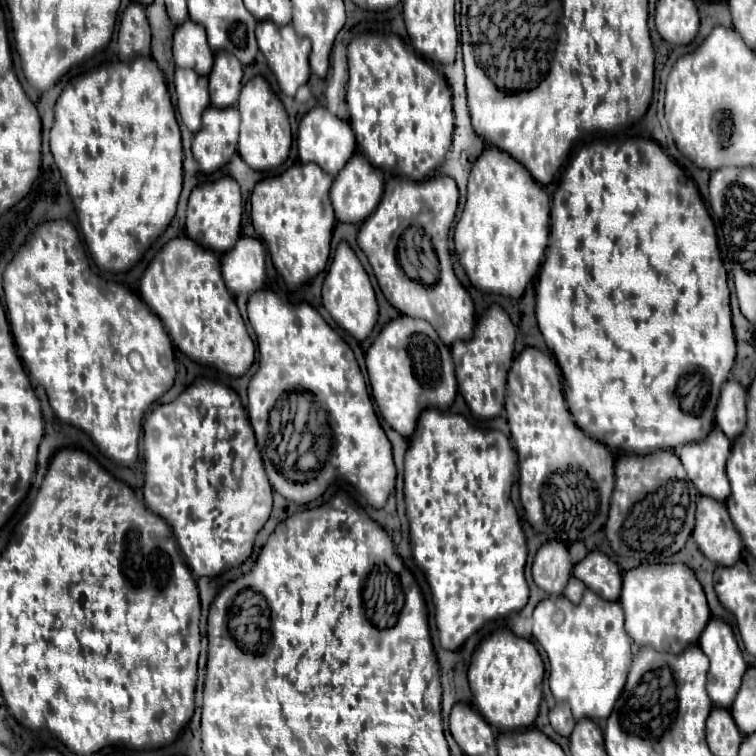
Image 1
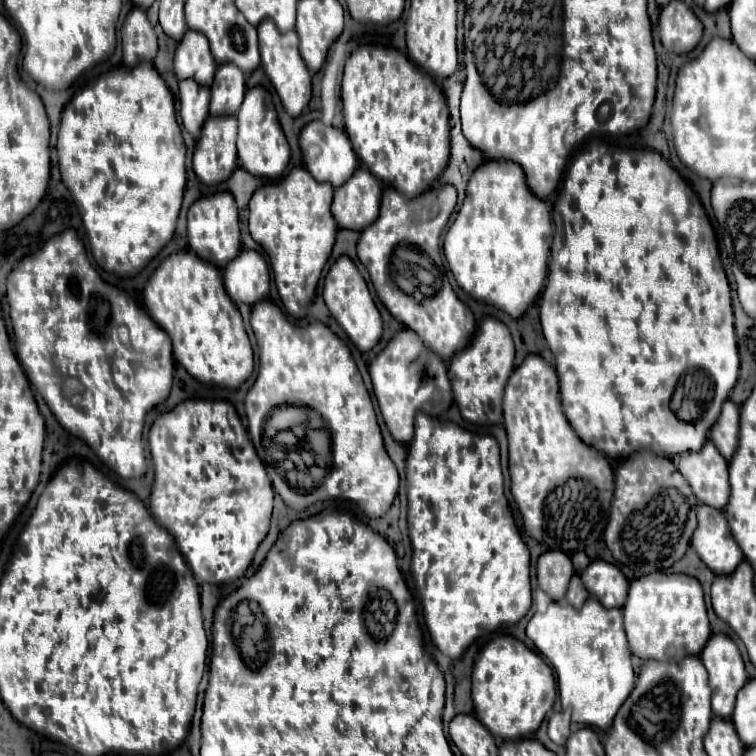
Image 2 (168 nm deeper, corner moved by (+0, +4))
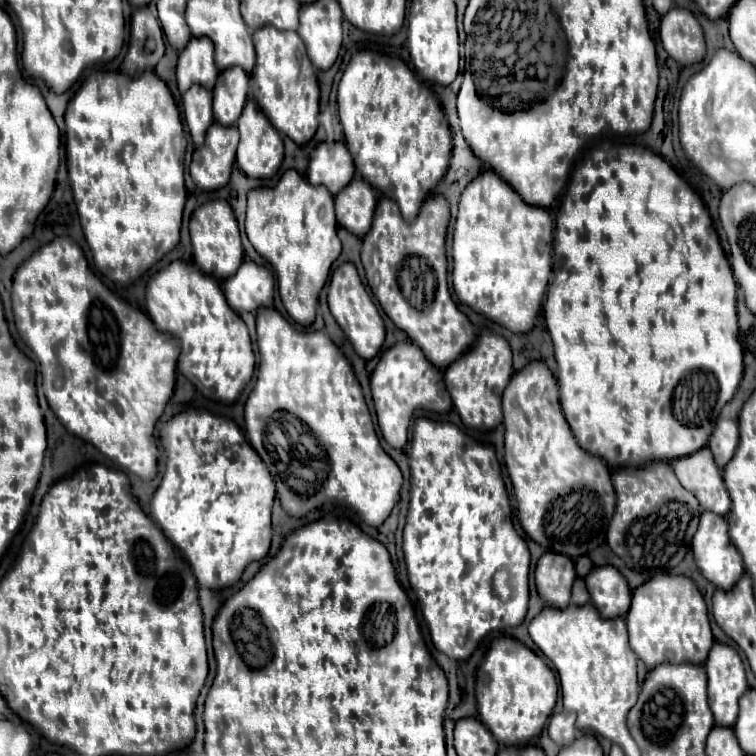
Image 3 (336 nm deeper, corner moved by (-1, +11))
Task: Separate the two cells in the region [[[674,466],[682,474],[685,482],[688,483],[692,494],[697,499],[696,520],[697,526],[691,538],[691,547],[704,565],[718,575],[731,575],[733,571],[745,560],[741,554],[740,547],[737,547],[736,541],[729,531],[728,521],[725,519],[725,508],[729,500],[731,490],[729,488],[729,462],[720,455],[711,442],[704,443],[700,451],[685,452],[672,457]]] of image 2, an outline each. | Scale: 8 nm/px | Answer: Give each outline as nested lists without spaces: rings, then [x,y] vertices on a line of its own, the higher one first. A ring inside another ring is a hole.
[[[708,441],[700,451],[675,455],[672,460],[699,504],[725,510],[731,493],[729,462],[720,455],[716,446]]]
[[[698,503],[696,514],[697,526],[694,534],[692,534],[691,547],[693,547],[704,565],[715,576],[731,575],[745,558],[741,554],[740,547],[737,547],[736,541],[732,537],[732,532],[729,531],[728,521],[725,519],[725,512]]]

